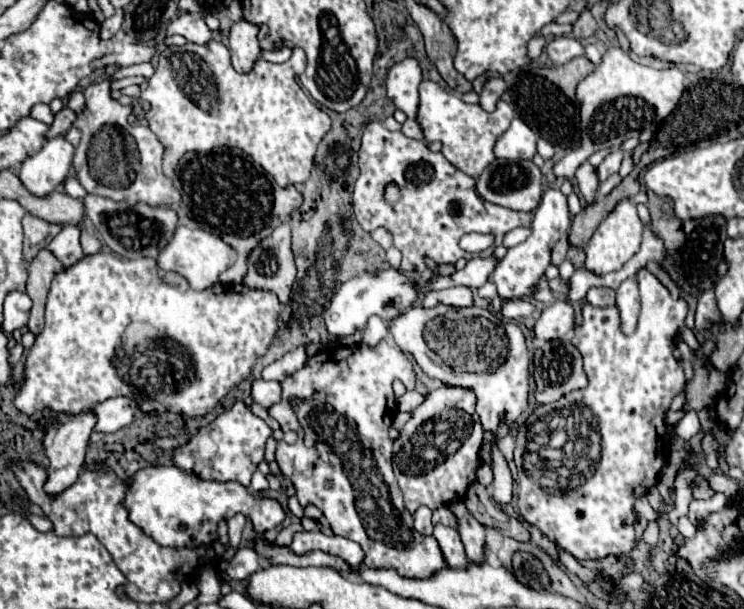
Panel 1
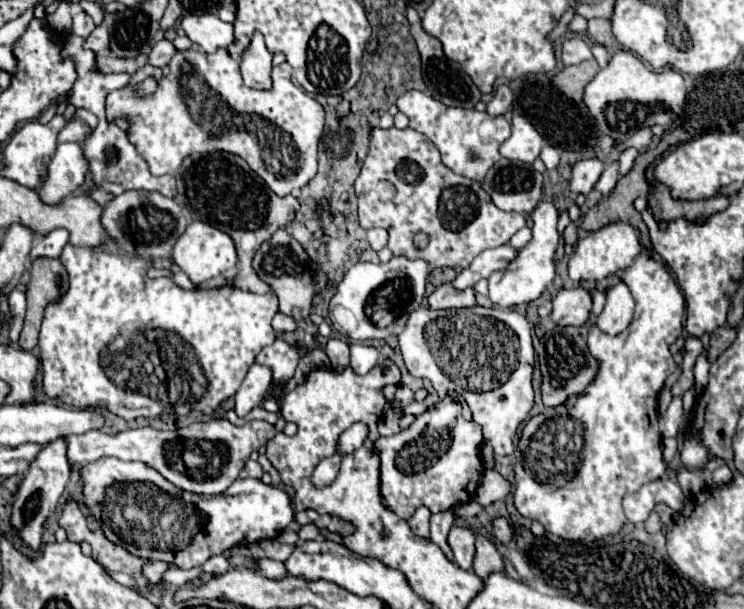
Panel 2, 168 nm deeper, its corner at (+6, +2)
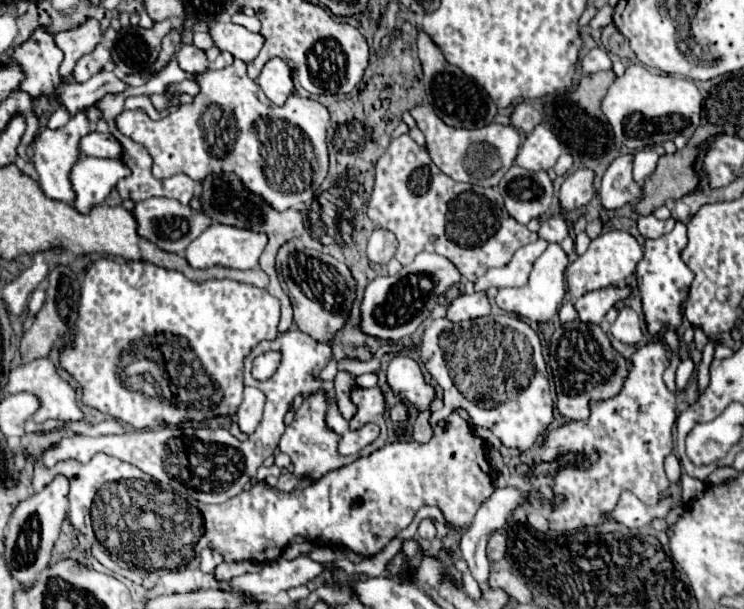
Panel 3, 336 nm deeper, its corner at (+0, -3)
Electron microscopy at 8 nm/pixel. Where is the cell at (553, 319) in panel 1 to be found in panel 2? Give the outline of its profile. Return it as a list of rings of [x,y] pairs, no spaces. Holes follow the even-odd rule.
[[[583,287],[563,289],[553,297],[551,317],[557,325],[585,325],[591,315],[591,293]]]

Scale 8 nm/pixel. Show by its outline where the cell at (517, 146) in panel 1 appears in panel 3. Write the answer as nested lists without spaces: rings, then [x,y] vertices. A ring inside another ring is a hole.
[[[535,126],[535,130],[525,138],[515,164],[525,170],[549,170],[561,156],[563,146],[555,134],[545,126]]]

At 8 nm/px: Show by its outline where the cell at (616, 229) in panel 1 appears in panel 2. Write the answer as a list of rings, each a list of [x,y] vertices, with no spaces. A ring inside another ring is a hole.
[[[617,221],[617,223],[605,225],[603,229],[591,231],[587,237],[579,239],[575,253],[567,263],[567,271],[573,281],[601,281],[611,273],[617,273],[619,269],[631,267],[639,253],[641,253],[641,243],[639,243],[637,231],[629,223]]]

